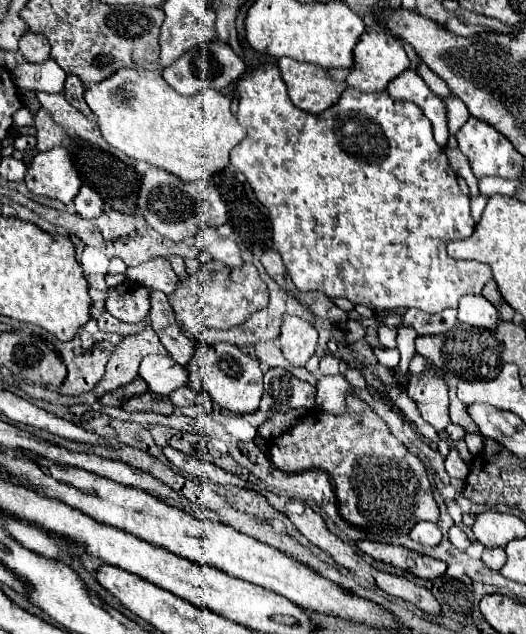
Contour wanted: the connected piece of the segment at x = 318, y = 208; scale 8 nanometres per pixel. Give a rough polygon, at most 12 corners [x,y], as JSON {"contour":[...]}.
{"contour":[[242,75],[230,161],[300,291],[456,309],[492,279],[416,103]]}

